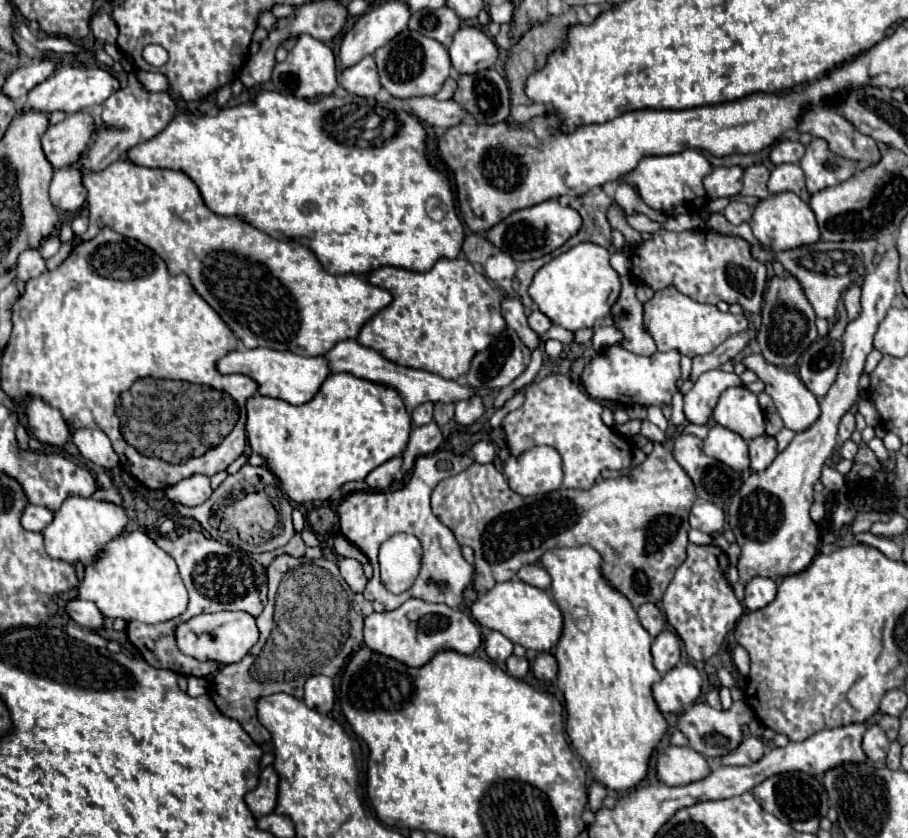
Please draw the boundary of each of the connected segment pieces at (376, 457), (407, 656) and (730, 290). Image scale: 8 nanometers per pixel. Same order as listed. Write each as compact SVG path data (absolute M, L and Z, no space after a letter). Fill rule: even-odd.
M330 373L316 397L300 407L256 393L246 401L246 413L246 435L252 451L266 459L268 469L280 479L282 491L298 503L314 499L326 501L332 497L332 493L340 491L344 483L366 479L372 469L392 457L402 455L412 431L410 415L396 389L368 379L358 379L350 373ZM348 395L360 395L360 409L354 409Z
M408 599L398 609L364 617L364 643L370 649L394 657L404 665L422 667L440 649L454 649L458 653L472 655L482 645L482 631L466 613L458 609L442 603Z
M658 229L650 241L642 241L640 245L634 247L632 253L632 277L634 281L642 281L650 285L654 291L666 289L670 283L680 289L686 297L692 297L694 301L716 305L718 301L726 303L738 303L746 313L758 313L762 305L762 295L766 289L766 265L758 263L752 259L750 253L750 243L740 239L740 237L730 237L730 235L720 235L708 229L702 231L682 231L682 233L672 233L666 229Z

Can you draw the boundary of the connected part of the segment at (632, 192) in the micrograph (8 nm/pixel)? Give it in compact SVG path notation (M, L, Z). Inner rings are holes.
M620 183L620 185L618 185L618 189L616 189L616 193L614 193L614 201L616 201L616 205L620 205L620 209L624 209L626 215L642 213L642 215L650 217L650 219L656 221L656 223L664 223L664 221L666 221L666 215L664 215L664 213L660 213L660 211L656 211L656 209L650 209L650 207L638 197L636 189L630 187L630 185L626 185L626 183Z

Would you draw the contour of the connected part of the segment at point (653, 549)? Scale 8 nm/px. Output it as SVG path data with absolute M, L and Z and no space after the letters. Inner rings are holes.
M654 443L654 449L650 455L646 455L644 463L636 465L628 475L596 481L590 489L562 487L546 495L522 497L508 487L506 475L502 475L494 467L494 463L472 463L462 473L440 481L432 491L434 515L452 529L460 545L470 545L474 549L474 587L480 593L488 591L498 581L510 581L522 565L538 563L538 559L542 557L542 549L590 545L602 555L602 571L610 585L624 593L634 607L640 607L644 603L658 603L662 599L668 583L674 577L676 567L686 557L690 531L688 513L696 501L698 497L692 479L676 463L672 451L666 449L662 443Z

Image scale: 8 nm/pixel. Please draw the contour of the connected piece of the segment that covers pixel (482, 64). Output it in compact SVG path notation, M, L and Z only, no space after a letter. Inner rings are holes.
M468 25L458 29L448 53L458 73L476 73L480 69L488 69L498 59L496 43L480 27Z

